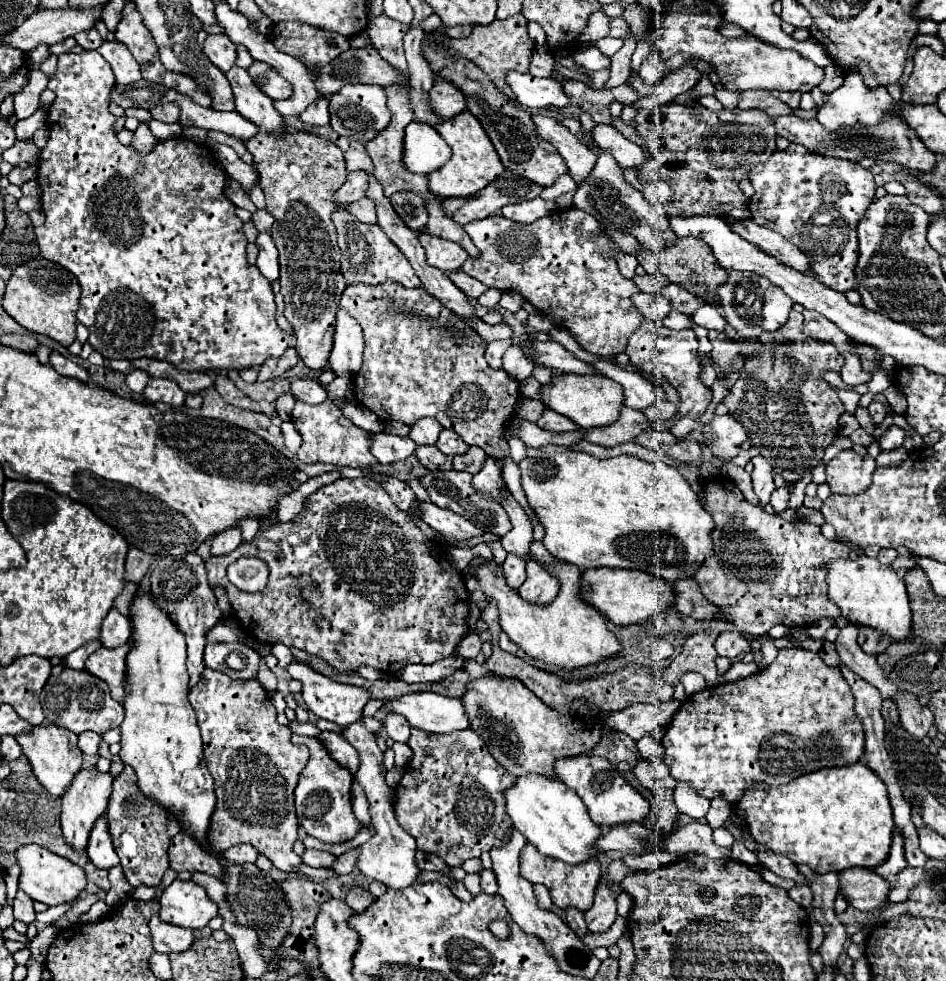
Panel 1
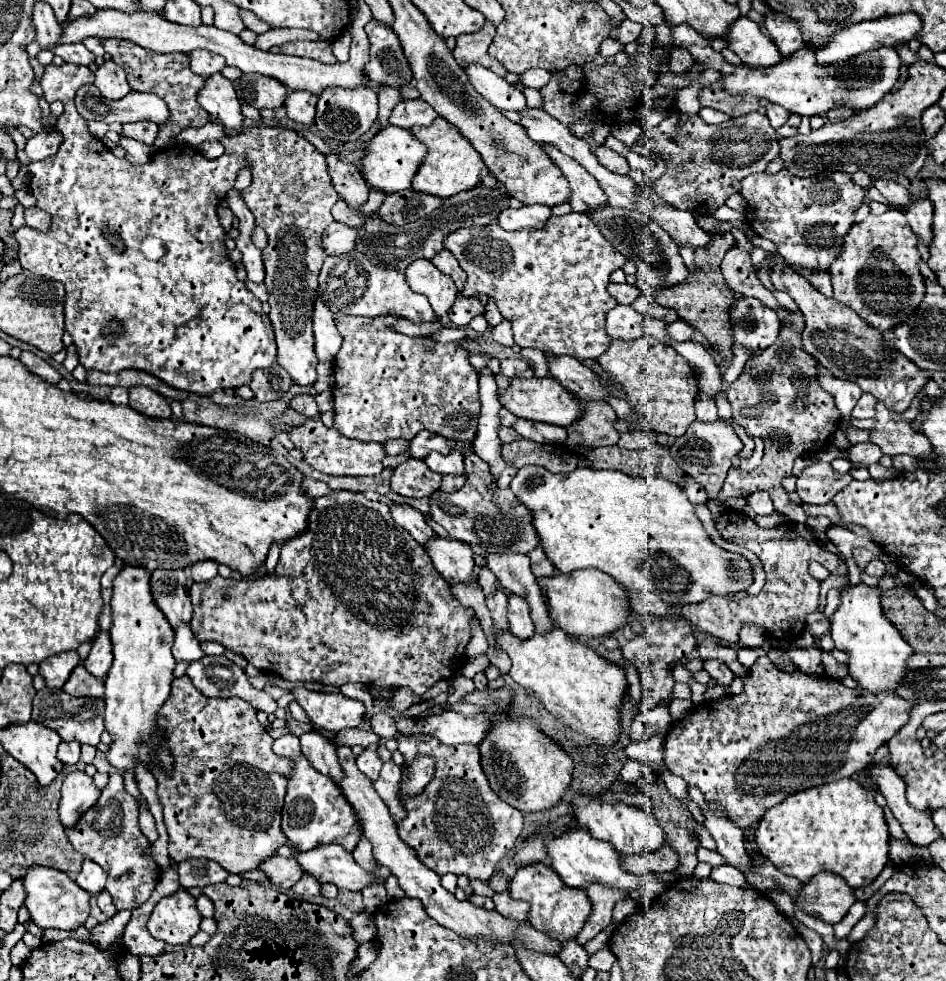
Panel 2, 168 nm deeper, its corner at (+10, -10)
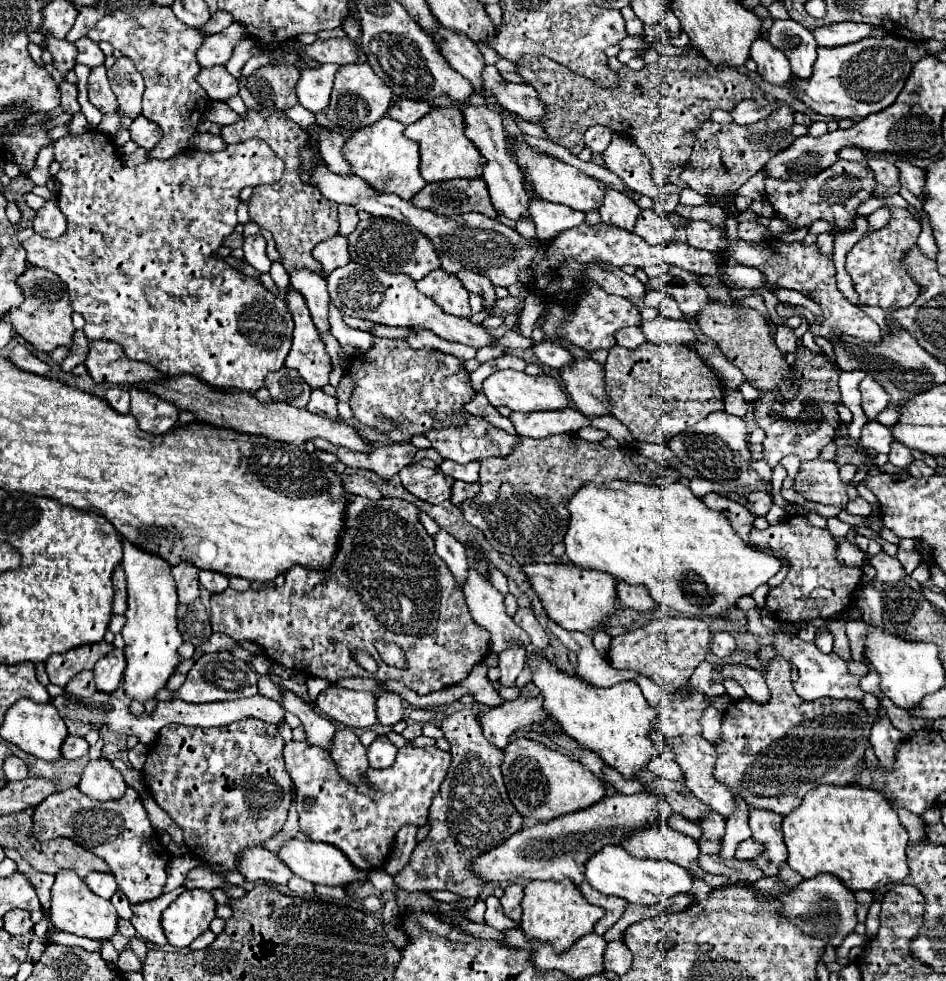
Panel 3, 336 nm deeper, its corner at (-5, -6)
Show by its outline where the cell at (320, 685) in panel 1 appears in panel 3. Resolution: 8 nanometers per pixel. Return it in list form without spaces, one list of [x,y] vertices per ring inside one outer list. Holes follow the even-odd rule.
[[[329,686],[317,696],[315,704],[327,718],[345,724],[347,728],[365,730],[377,722],[375,696],[369,692]]]

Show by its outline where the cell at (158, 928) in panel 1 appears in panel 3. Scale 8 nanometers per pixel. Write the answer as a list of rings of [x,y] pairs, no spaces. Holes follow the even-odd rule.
[[[177,888],[169,894],[163,894],[155,900],[145,900],[133,906],[131,924],[137,930],[137,936],[141,936],[145,942],[151,942],[153,946],[165,946],[167,938],[161,930],[161,912],[183,892],[185,888]]]

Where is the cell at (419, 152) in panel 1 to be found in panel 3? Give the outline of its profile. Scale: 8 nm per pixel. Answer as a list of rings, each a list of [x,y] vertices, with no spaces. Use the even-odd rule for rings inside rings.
[[[383,116],[375,124],[353,132],[343,144],[343,158],[349,162],[351,172],[363,178],[375,192],[397,194],[403,200],[411,200],[427,182],[419,174],[419,144],[403,136],[403,124]]]

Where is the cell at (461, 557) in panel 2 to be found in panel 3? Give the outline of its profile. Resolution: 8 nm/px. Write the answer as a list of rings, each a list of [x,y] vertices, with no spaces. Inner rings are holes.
[[[469,568],[467,588],[463,588],[463,594],[473,622],[489,632],[491,652],[501,654],[511,644],[519,644],[523,648],[531,644],[527,632],[523,632],[513,622],[513,618],[505,614],[503,596],[493,588],[489,580],[483,580],[483,576],[479,576],[473,568]]]

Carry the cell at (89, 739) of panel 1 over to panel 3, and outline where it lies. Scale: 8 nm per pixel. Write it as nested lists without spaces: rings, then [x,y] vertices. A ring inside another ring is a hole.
[[[67,736],[61,744],[61,754],[63,758],[67,760],[75,760],[75,758],[81,758],[85,756],[89,750],[89,744],[85,738],[79,738],[79,736]]]

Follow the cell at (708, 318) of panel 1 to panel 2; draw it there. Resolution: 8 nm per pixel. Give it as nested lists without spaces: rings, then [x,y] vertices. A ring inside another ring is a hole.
[[[676,320],[674,324],[668,326],[668,334],[674,340],[692,340],[692,336],[696,334],[696,328],[692,328],[692,324],[684,324],[684,320]]]

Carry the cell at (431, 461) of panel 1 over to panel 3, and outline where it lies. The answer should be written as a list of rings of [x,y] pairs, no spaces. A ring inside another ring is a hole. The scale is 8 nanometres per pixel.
[[[421,460],[405,466],[399,472],[401,484],[419,500],[429,504],[441,504],[451,498],[453,480],[441,472],[441,468],[431,460]]]

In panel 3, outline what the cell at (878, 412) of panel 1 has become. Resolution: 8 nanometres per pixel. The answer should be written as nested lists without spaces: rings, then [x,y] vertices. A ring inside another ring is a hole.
[[[865,376],[859,384],[861,392],[861,406],[867,414],[867,418],[875,418],[881,410],[887,408],[889,404],[889,394],[883,390],[883,386],[877,380],[871,380],[871,376]]]

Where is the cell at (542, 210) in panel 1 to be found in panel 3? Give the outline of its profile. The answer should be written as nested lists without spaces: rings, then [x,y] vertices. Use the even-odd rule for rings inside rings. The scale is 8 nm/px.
[[[541,198],[531,200],[531,218],[537,226],[537,240],[547,242],[553,240],[559,232],[575,228],[585,222],[585,214],[563,204],[547,202]]]

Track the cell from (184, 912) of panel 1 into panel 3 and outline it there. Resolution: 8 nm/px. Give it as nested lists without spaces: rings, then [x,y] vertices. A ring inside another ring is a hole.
[[[185,890],[179,898],[163,910],[161,926],[167,942],[175,948],[187,948],[201,936],[215,918],[217,902],[207,890]]]

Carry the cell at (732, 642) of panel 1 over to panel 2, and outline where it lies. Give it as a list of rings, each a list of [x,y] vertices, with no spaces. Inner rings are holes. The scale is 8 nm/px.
[[[704,660],[704,670],[710,672],[710,676],[718,684],[724,684],[724,686],[728,686],[732,682],[732,678],[734,678],[730,668],[724,662],[720,662],[720,660]]]

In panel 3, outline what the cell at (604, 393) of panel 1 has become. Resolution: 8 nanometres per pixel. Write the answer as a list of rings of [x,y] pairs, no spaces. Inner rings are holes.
[[[497,370],[483,380],[483,394],[493,406],[509,406],[517,412],[539,412],[539,410],[561,410],[567,406],[567,396],[563,394],[557,380],[549,376],[529,376],[515,370]]]

